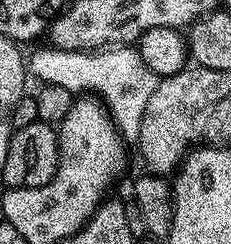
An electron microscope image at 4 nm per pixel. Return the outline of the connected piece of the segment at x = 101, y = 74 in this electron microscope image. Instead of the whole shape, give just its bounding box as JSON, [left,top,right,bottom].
[27,46,159,142]

